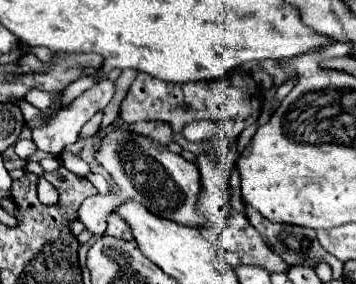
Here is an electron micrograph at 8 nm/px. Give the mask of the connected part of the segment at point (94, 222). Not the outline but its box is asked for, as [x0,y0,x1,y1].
[79,128,205,236]

